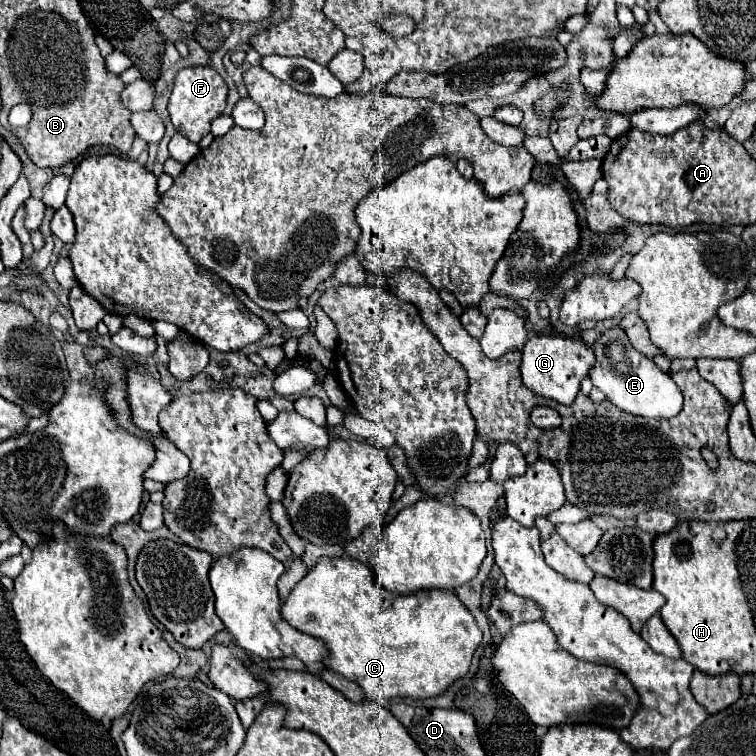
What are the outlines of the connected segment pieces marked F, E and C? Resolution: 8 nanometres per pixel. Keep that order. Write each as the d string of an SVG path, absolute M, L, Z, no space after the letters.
M185 67L175 77L175 87L169 99L169 115L177 133L187 137L191 143L199 143L209 133L211 121L223 113L225 101L227 83L213 67Z
M613 325L593 341L591 345L595 353L595 365L589 371L589 377L597 389L601 389L607 399L617 405L619 409L641 415L641 417L673 417L683 407L683 395L673 383L669 373L663 373L653 359L645 357L643 353L637 353L631 345L625 333L621 333L619 325Z
M321 557L295 585L291 595L285 599L281 613L295 629L325 641L329 649L327 667L355 681L369 701L439 697L453 681L467 675L473 653L481 643L481 629L455 591L419 589L411 595L397 595L383 589L383 585L377 585L373 571L351 557Z

